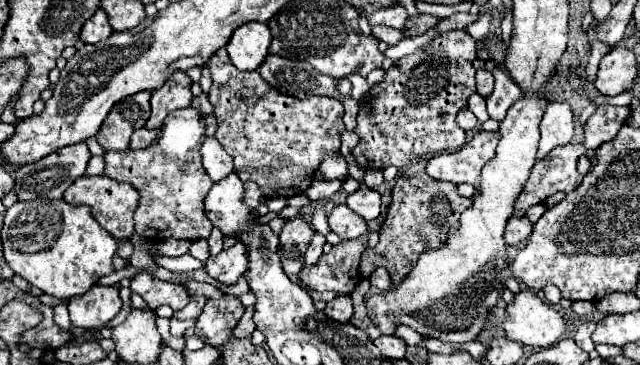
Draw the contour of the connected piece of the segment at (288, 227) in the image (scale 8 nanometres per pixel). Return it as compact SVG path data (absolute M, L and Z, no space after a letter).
M296 216L286 220L282 232L280 232L280 246L278 246L278 256L282 260L284 272L290 278L296 278L296 274L302 270L304 266L304 252L310 246L314 236L312 226Z

